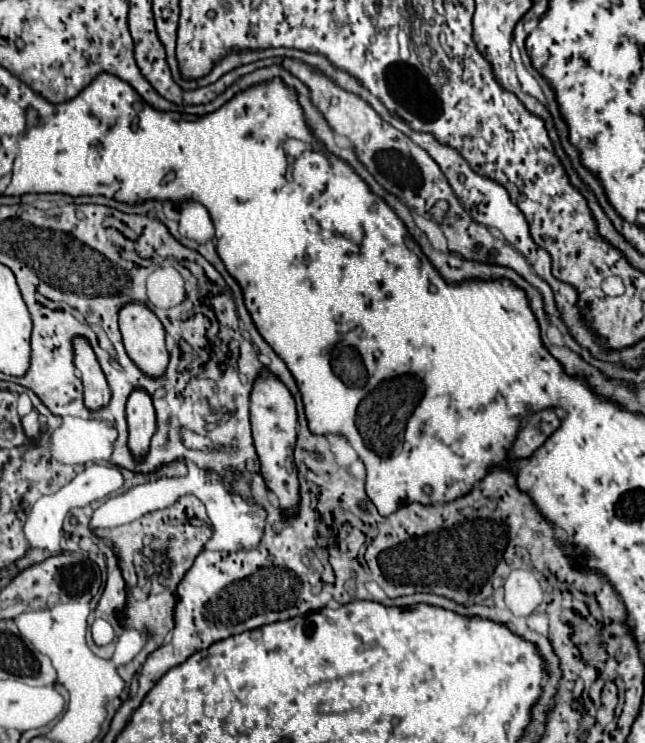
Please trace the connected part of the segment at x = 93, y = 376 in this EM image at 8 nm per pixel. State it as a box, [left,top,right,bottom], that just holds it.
[73,336,109,410]

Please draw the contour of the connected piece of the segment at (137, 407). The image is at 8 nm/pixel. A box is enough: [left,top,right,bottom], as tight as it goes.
[127,388,155,458]

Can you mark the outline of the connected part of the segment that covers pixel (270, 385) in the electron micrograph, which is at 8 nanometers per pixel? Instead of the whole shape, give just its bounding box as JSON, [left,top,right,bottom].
[251,372,299,516]

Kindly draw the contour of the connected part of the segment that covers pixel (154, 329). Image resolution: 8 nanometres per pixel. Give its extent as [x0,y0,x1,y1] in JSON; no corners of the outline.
[119,302,169,376]

